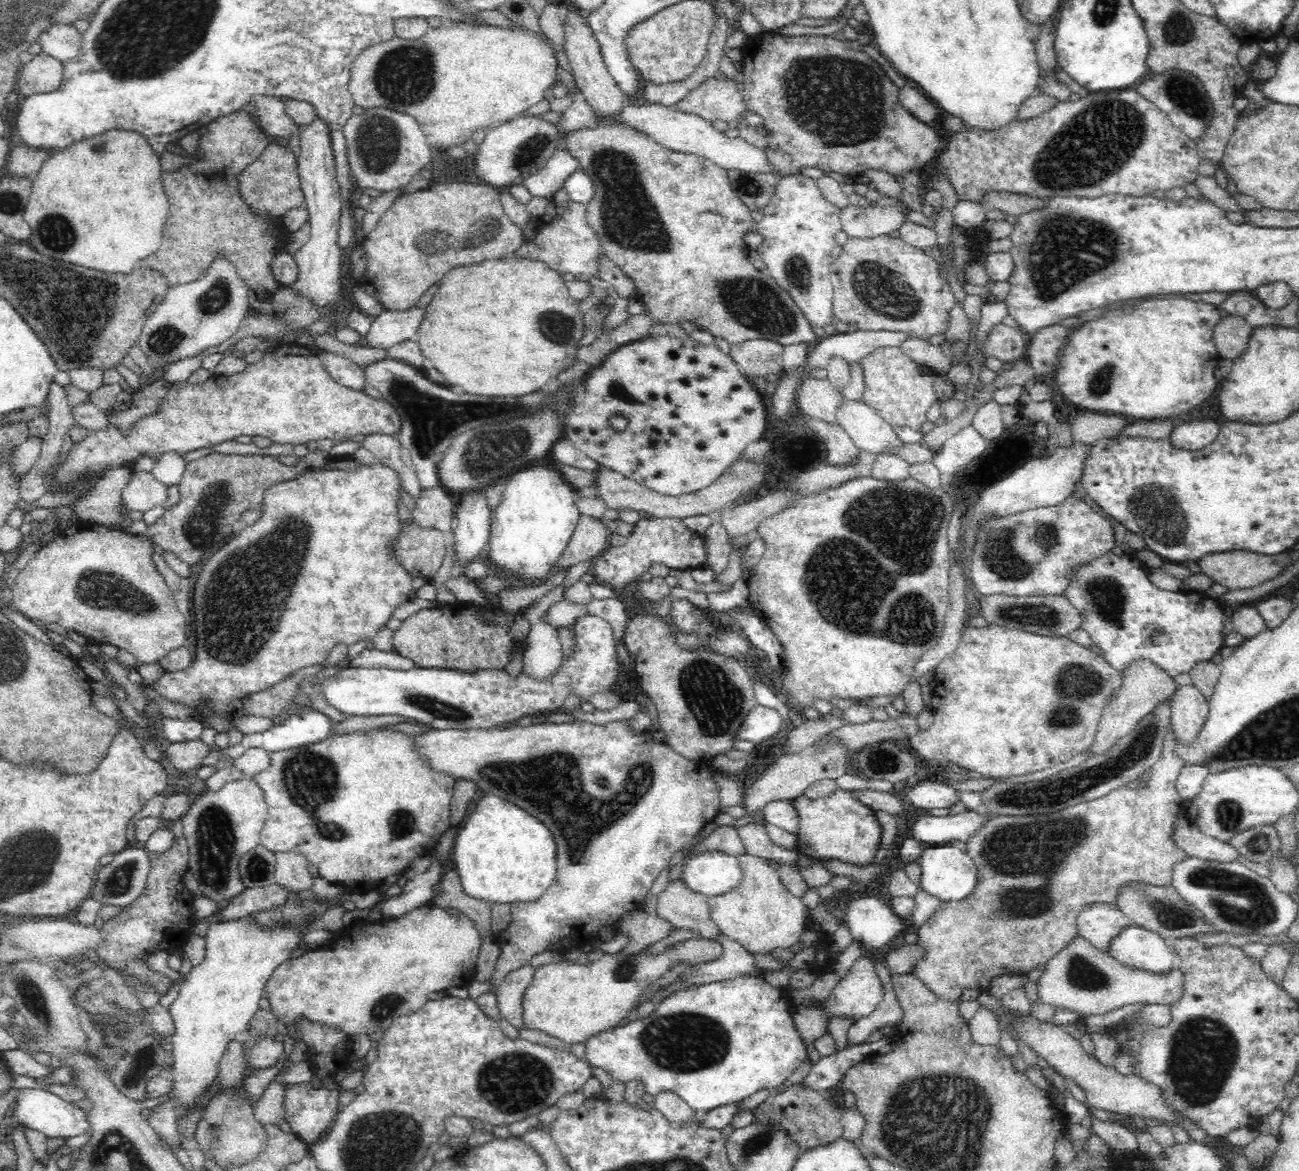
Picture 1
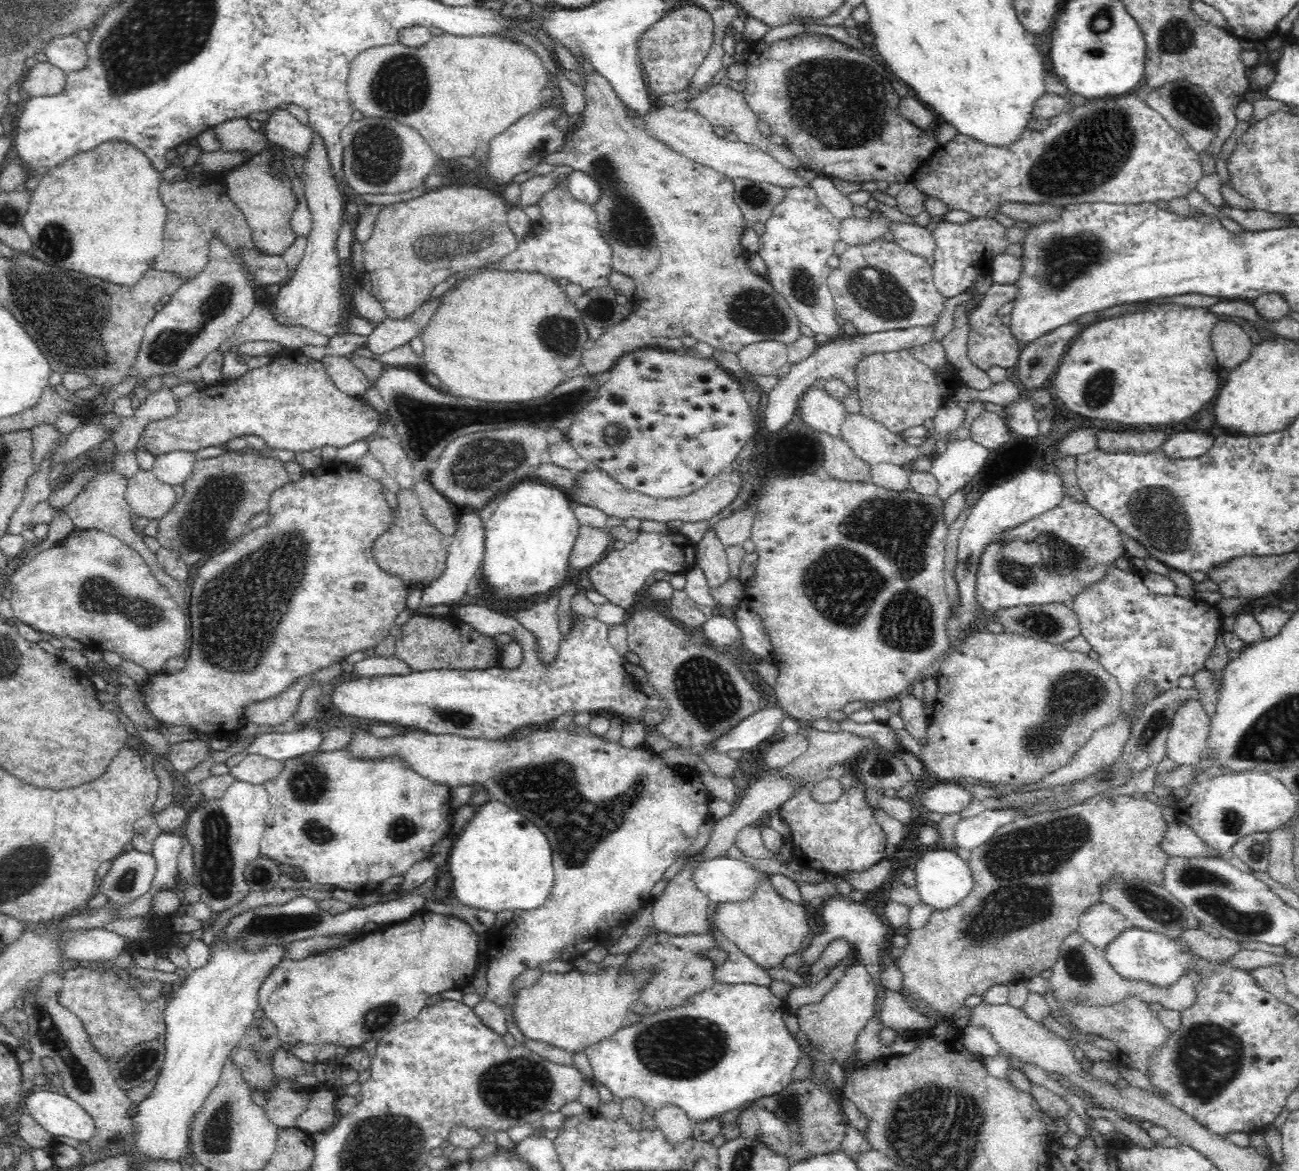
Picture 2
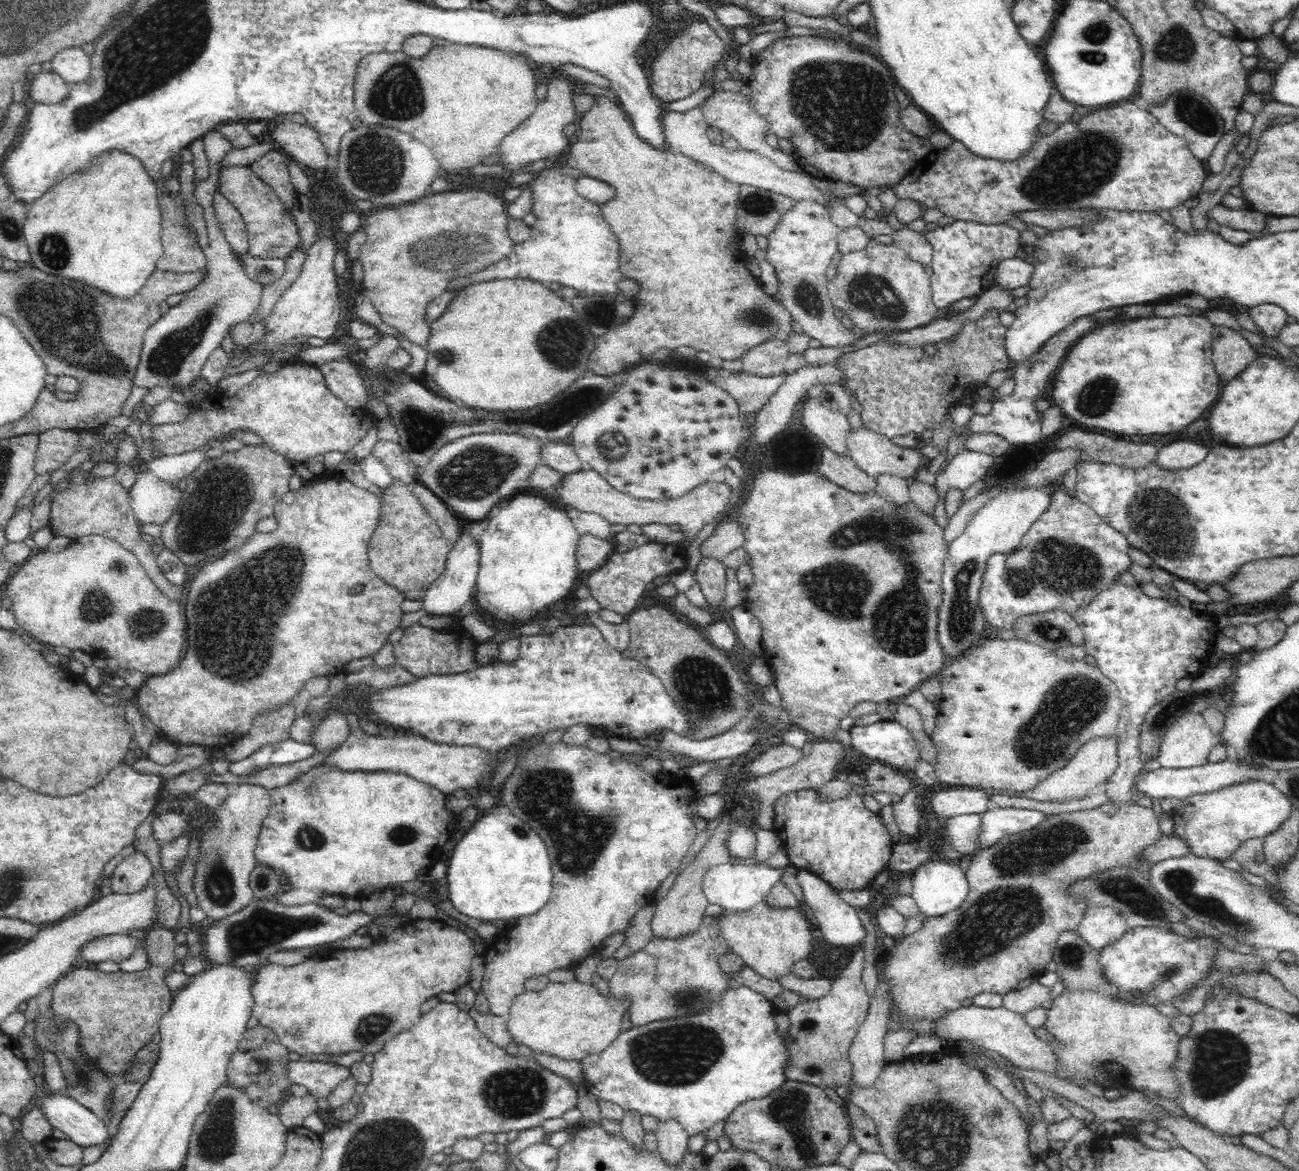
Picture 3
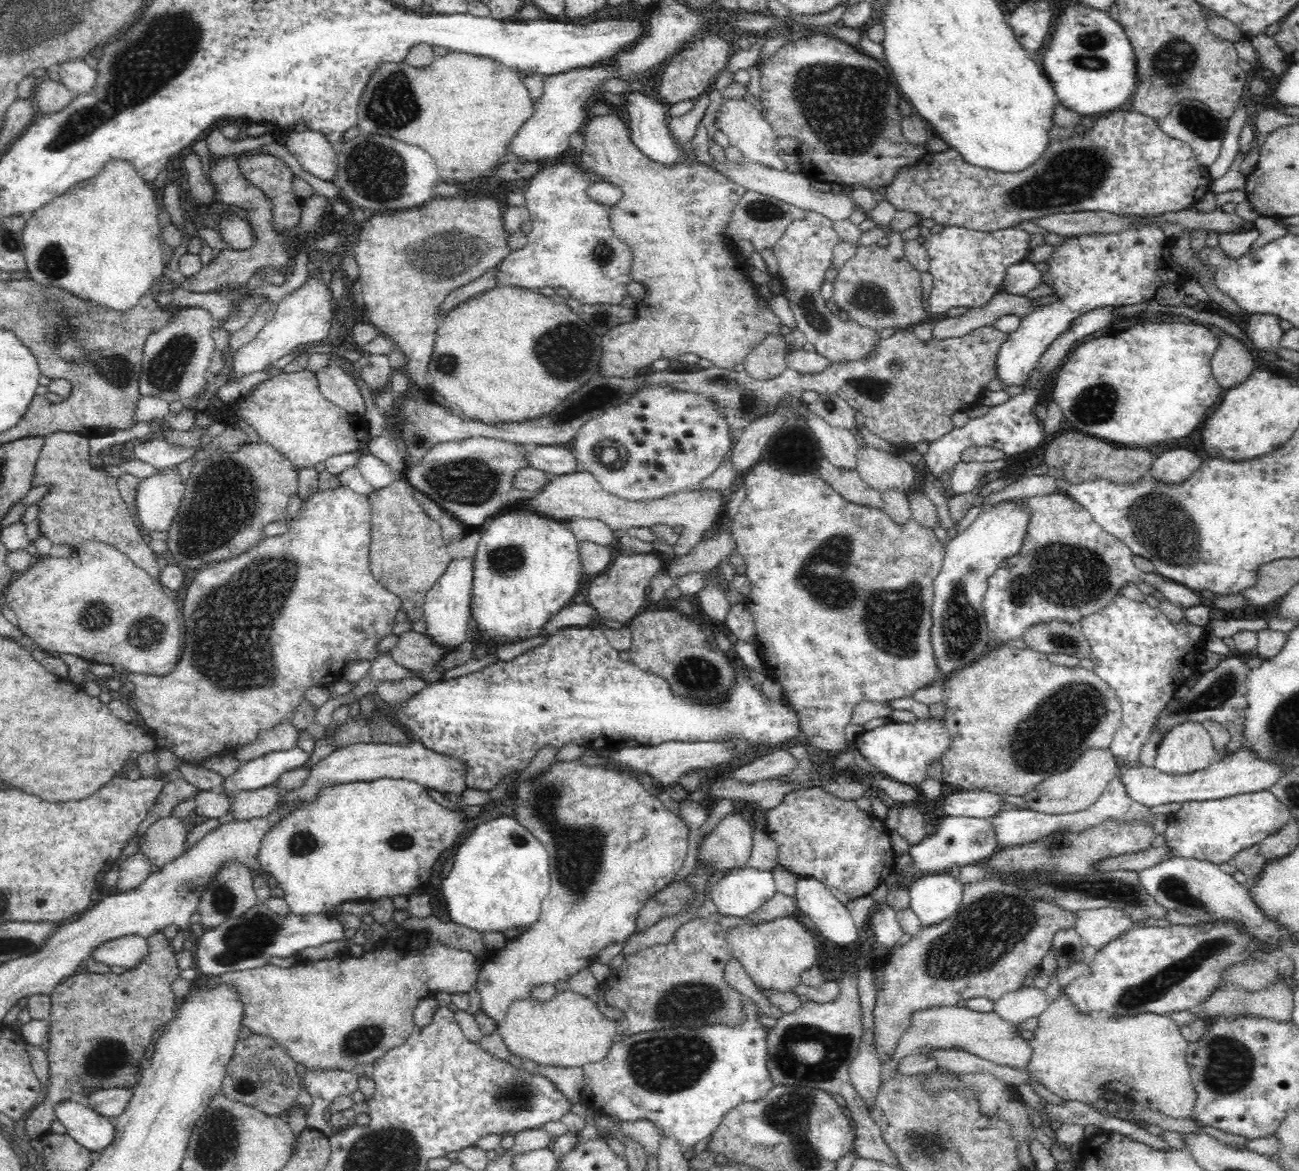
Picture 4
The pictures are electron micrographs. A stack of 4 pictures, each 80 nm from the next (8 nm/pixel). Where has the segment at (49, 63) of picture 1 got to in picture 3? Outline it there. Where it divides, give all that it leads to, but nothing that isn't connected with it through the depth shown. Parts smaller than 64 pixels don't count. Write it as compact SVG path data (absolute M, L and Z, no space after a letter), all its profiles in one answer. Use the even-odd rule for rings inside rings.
M40 70L34 74L27 94L34 101L53 102L64 100L68 96L68 89L68 83L56 72Z

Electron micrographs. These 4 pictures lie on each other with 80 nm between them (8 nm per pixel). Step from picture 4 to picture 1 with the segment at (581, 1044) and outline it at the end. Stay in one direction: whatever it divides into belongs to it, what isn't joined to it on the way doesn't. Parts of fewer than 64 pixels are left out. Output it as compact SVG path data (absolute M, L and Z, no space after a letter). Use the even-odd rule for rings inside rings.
M690 937L676 941L658 952L644 948L640 952L601 953L586 962L560 960L535 968L532 982L528 984L523 1001L523 1025L542 1030L566 1045L585 1043L592 1036L618 1027L636 1000L644 995L648 986L655 983L676 963L697 965L716 960L721 955L722 943Z

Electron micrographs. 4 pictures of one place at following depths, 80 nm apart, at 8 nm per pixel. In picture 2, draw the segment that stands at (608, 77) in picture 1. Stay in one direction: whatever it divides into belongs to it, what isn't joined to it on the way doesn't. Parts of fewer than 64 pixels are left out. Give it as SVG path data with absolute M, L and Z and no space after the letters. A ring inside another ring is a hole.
M576 54L574 58L576 59L576 64L578 64L578 72L582 76L581 91L585 101L584 120L582 126L577 131L572 130L567 135L562 147L550 154L550 156L546 156L540 163L549 165L554 165L554 163L568 163L573 166L573 169L584 172L584 174L590 176L596 182L597 187L600 189L600 194L593 204L593 214L595 214L595 223L598 232L608 243L609 248L611 248L611 266L616 271L629 276L635 284L635 293L631 299L634 312L630 313L628 318L624 318L621 322L611 326L598 340L591 342L582 351L582 372L591 376L607 371L622 353L645 347L646 345L656 345L657 339L662 336L666 336L667 338L681 338L687 334L700 342L710 344L714 350L721 350L732 355L736 354L744 345L752 344L756 341L775 340L785 345L796 342L802 336L802 332L800 332L800 326L802 324L800 324L801 321L796 315L795 310L790 307L784 295L780 291L776 291L766 275L755 274L748 267L748 253L744 251L740 243L740 236L744 234L744 230L747 228L746 217L744 217L740 205L736 204L733 180L726 174L717 172L709 168L708 165L700 163L700 161L692 160L690 157L670 150L665 144L662 144L662 142L651 137L646 131L638 128L629 119L628 108L625 107L619 95L614 91L612 84L593 66L593 62L587 58L587 54Z

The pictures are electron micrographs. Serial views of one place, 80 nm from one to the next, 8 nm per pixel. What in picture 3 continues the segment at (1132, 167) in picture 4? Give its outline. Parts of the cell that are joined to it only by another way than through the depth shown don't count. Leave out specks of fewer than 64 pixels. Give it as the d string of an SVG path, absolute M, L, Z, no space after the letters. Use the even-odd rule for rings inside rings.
M1126 100L1078 111L1074 118L1059 122L1052 134L1036 137L1025 151L1013 159L983 157L962 141L953 139L947 148L929 152L916 164L913 172L891 189L897 197L918 199L925 209L936 208L956 220L1006 224L1015 212L1025 210L1100 207L1156 212L1170 210L1196 198L1207 176L1203 161L1194 156L1183 138L1170 132L1144 105Z

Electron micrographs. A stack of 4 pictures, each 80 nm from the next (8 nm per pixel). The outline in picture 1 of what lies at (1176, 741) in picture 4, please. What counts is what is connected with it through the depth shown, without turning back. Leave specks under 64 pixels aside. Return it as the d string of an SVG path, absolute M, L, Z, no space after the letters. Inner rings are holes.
M1194 683L1178 685L1170 700L1170 728L1175 738L1189 741L1204 724L1209 713L1206 695Z

